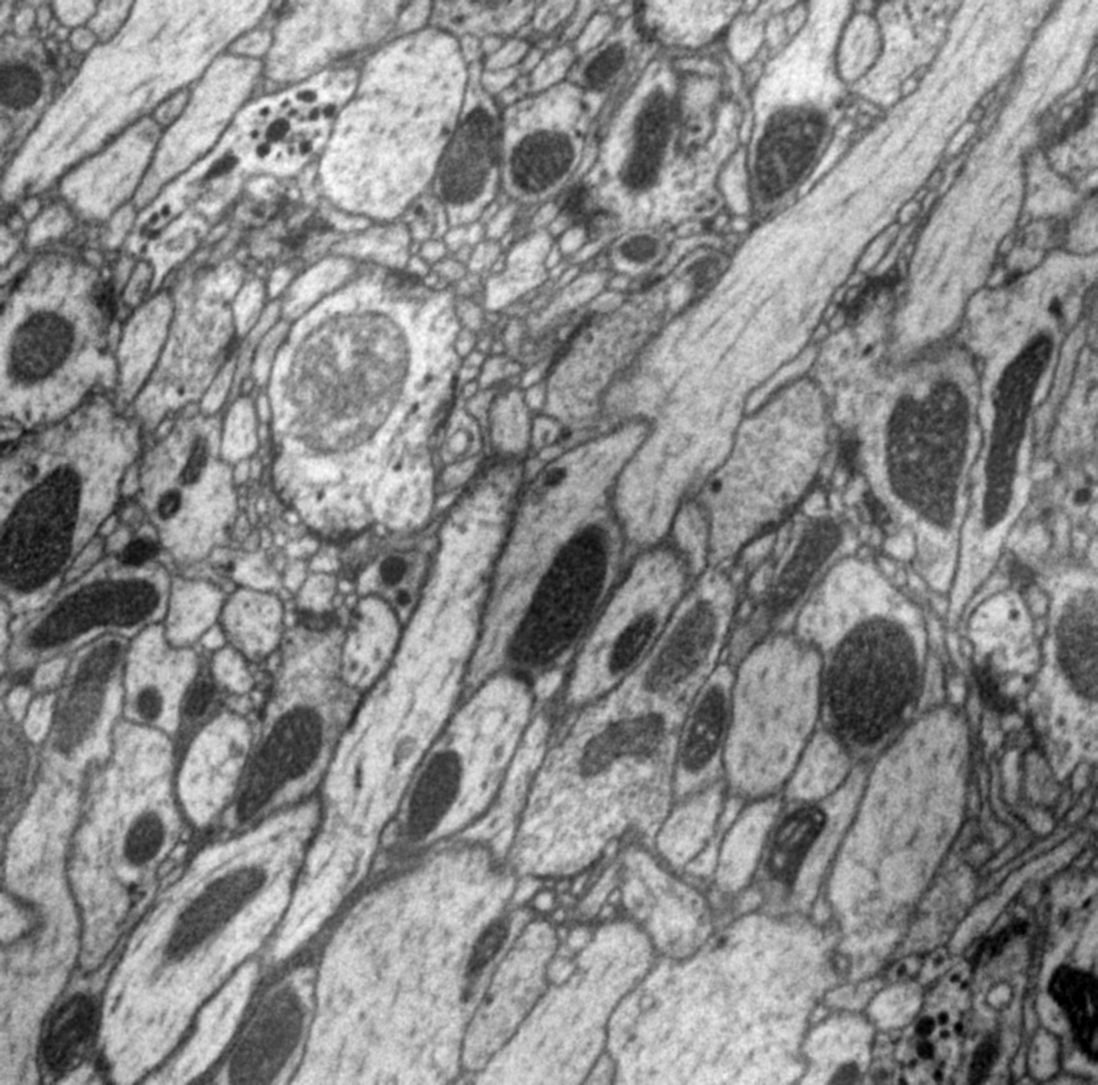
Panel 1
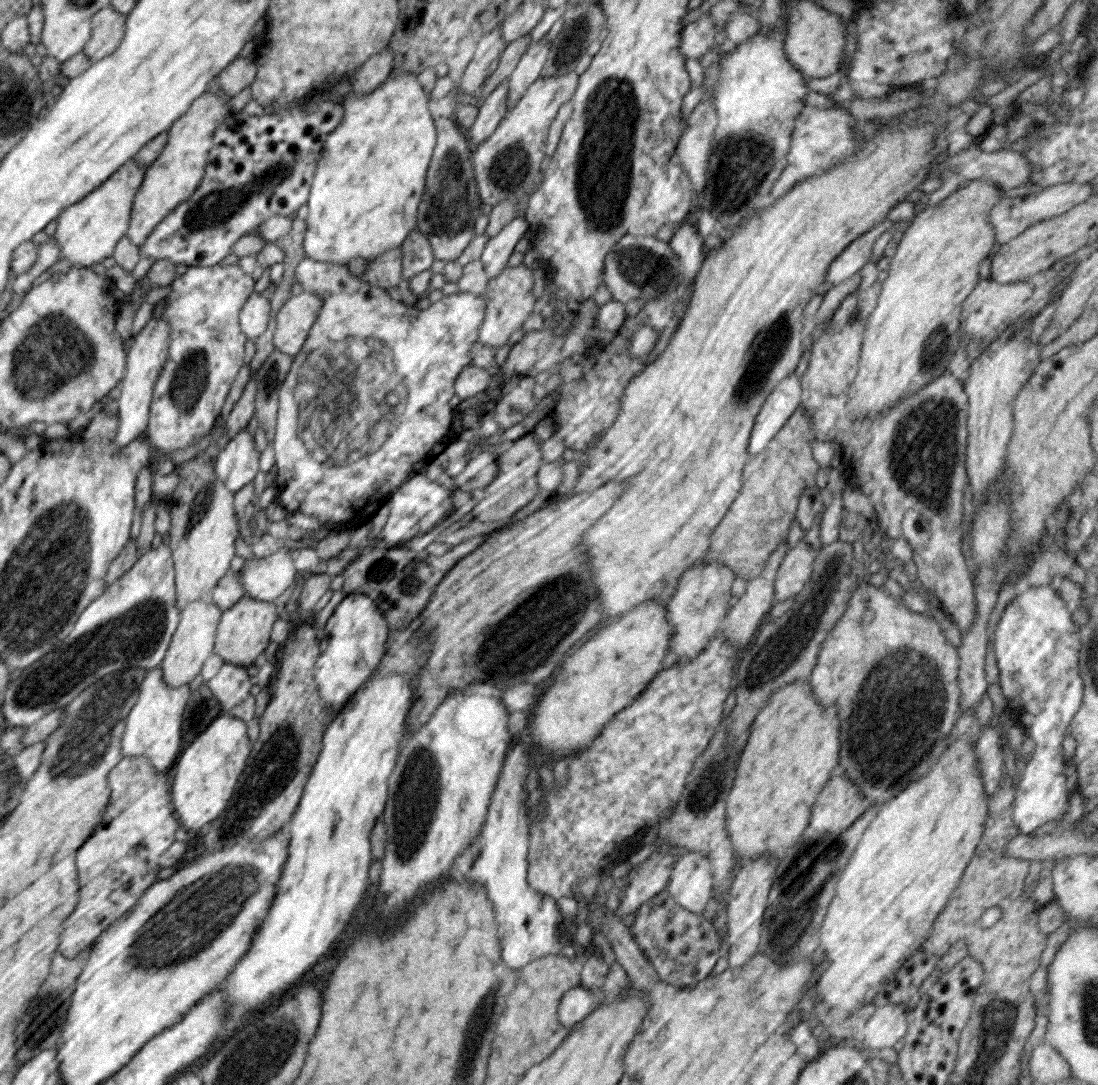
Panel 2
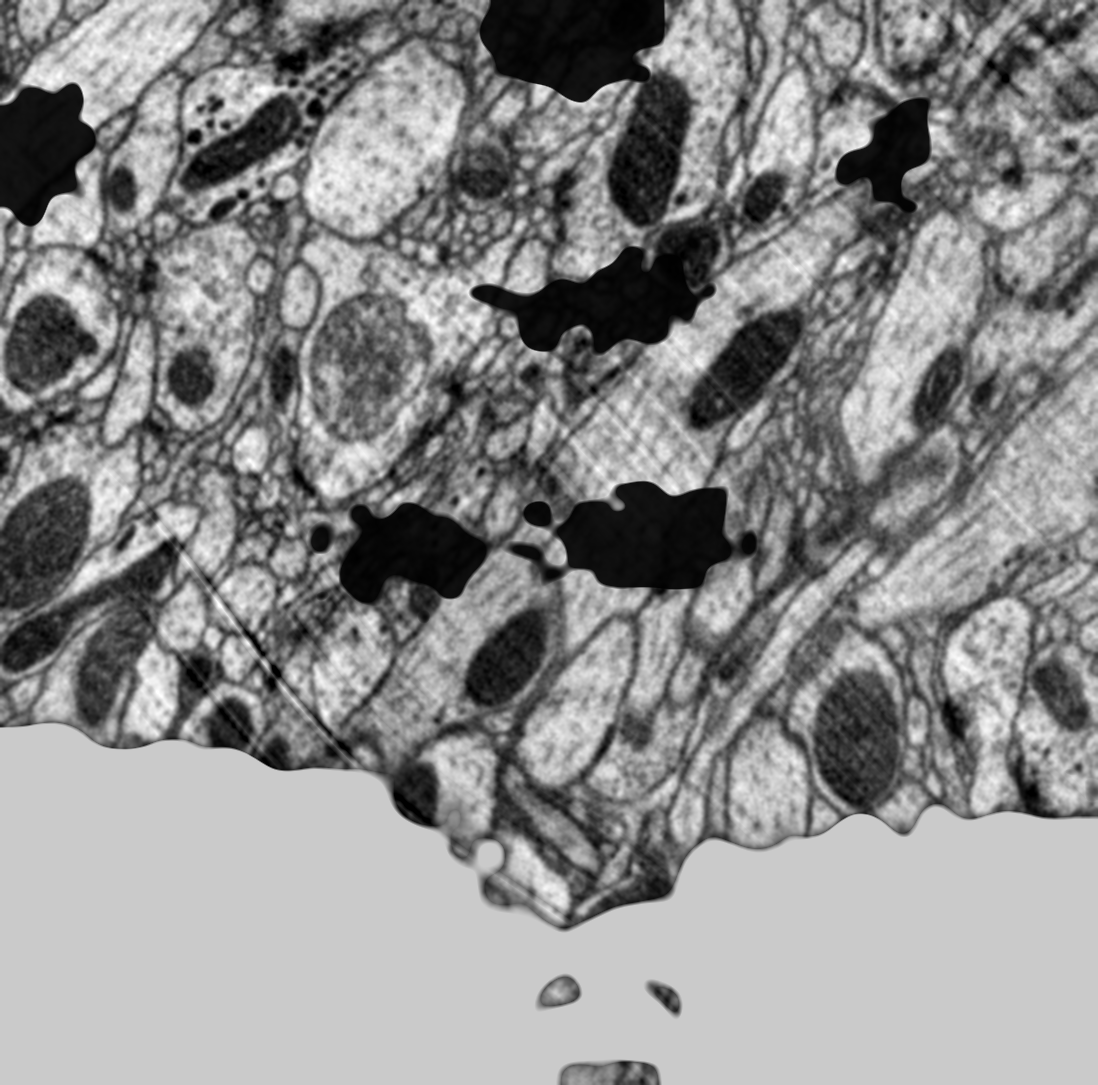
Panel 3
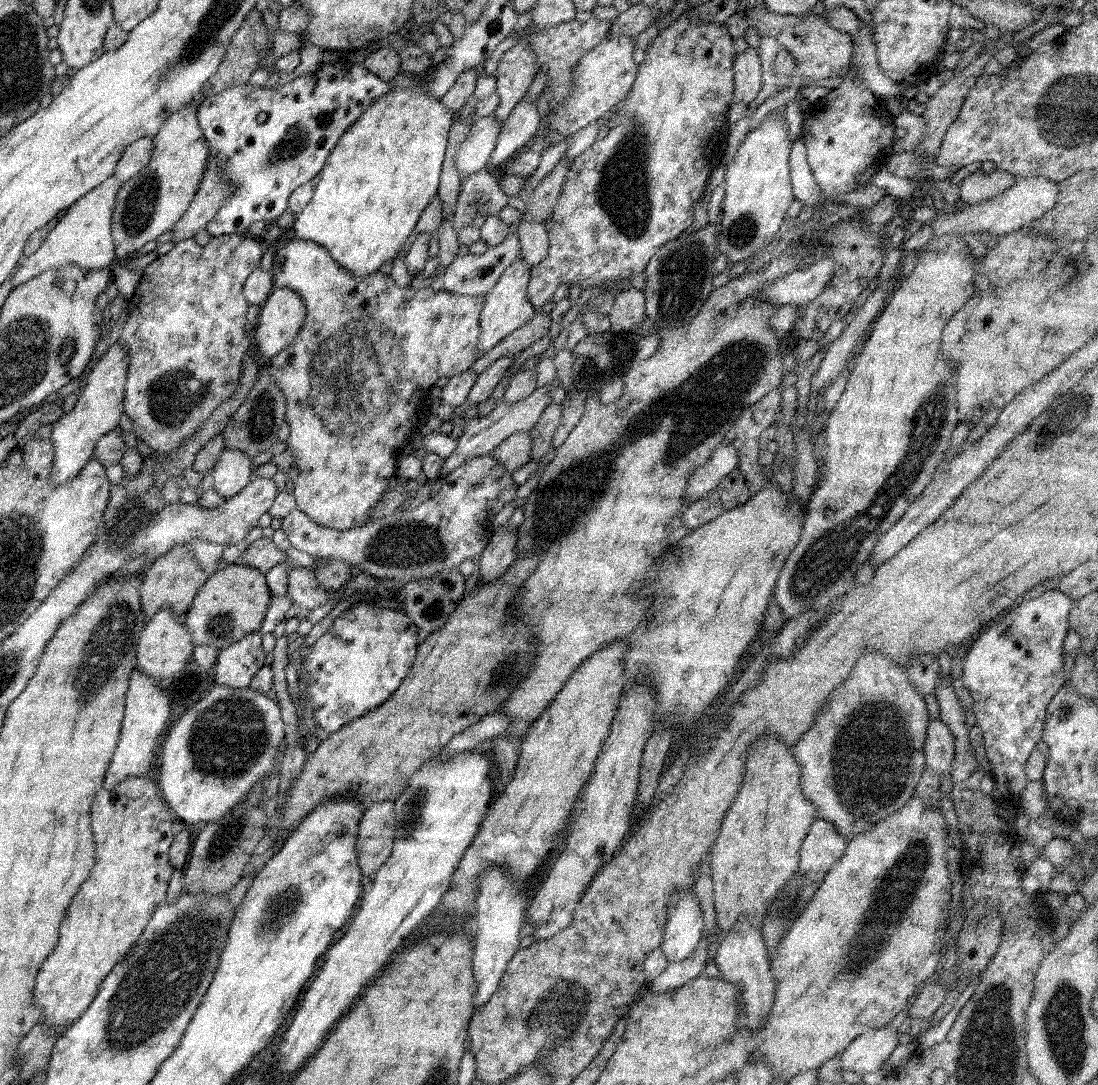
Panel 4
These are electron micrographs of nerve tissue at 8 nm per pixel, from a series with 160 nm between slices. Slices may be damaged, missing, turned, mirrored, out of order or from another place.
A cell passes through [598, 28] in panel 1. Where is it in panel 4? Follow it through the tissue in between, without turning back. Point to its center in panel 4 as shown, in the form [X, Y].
[516, 131]

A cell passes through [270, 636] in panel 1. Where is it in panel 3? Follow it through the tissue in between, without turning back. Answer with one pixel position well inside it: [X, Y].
[246, 599]

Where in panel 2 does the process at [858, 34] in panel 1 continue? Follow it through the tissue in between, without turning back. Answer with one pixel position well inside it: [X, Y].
[816, 49]

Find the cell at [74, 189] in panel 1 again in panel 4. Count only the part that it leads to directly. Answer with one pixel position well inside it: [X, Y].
[84, 237]

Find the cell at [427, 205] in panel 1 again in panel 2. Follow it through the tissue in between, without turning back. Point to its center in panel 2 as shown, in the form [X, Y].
[416, 254]

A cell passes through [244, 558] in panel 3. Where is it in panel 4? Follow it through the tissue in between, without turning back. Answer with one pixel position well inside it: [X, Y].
[264, 554]

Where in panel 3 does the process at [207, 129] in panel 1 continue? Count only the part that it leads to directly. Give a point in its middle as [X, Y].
[137, 173]

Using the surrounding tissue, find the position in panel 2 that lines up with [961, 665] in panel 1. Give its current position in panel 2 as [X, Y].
[995, 675]

